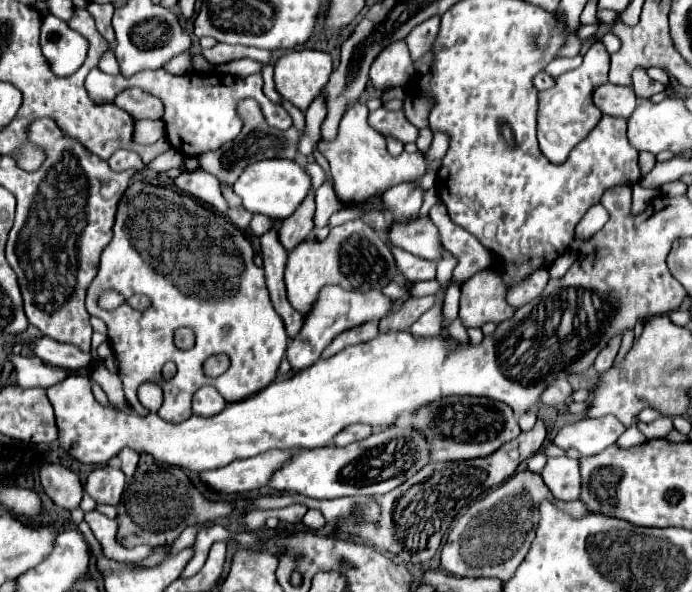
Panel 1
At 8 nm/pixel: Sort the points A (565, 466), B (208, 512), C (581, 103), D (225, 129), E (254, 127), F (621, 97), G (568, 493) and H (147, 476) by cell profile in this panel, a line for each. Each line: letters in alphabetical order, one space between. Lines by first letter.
A G
B H
C
D
E
F

